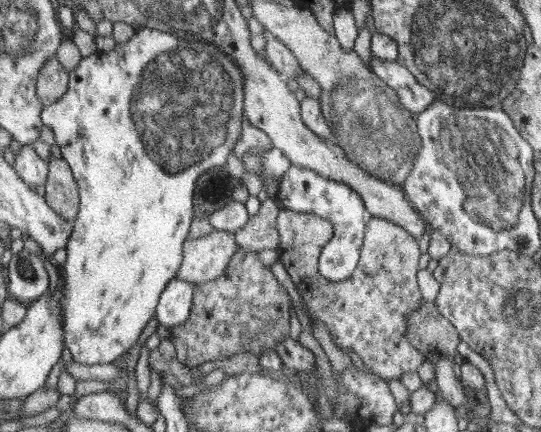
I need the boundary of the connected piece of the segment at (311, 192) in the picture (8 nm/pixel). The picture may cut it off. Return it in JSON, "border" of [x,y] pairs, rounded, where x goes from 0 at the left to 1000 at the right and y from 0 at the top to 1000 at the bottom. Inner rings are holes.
{"border":[[[540,380],[518,412],[510,463],[525,486],[579,493],[597,500],[617,525],[617,544],[606,572],[590,593],[590,632],[610,650],[632,653],[649,644],[665,600],[665,572],[673,553],[673,525],[686,512],[682,491],[664,444],[627,417],[606,414],[577,389],[556,389]]]}

